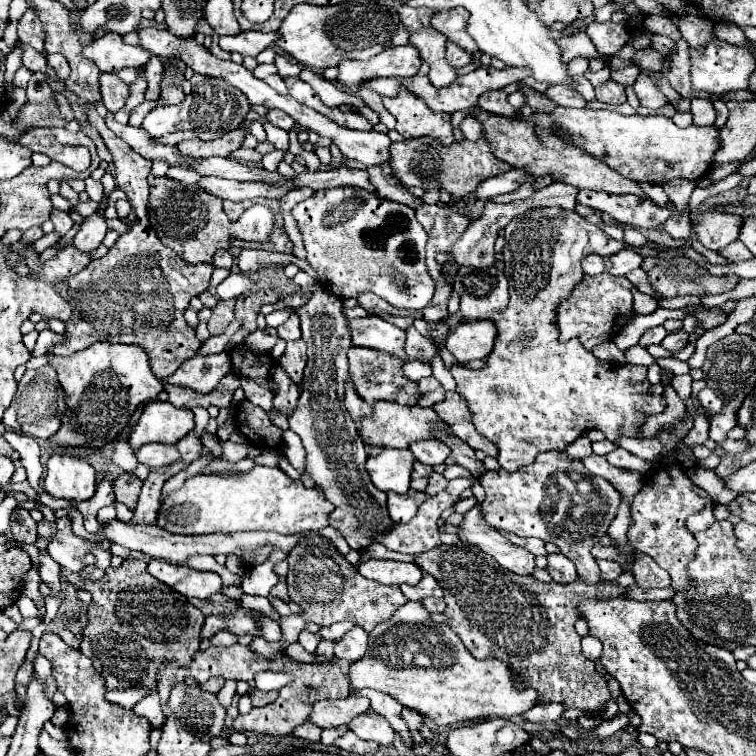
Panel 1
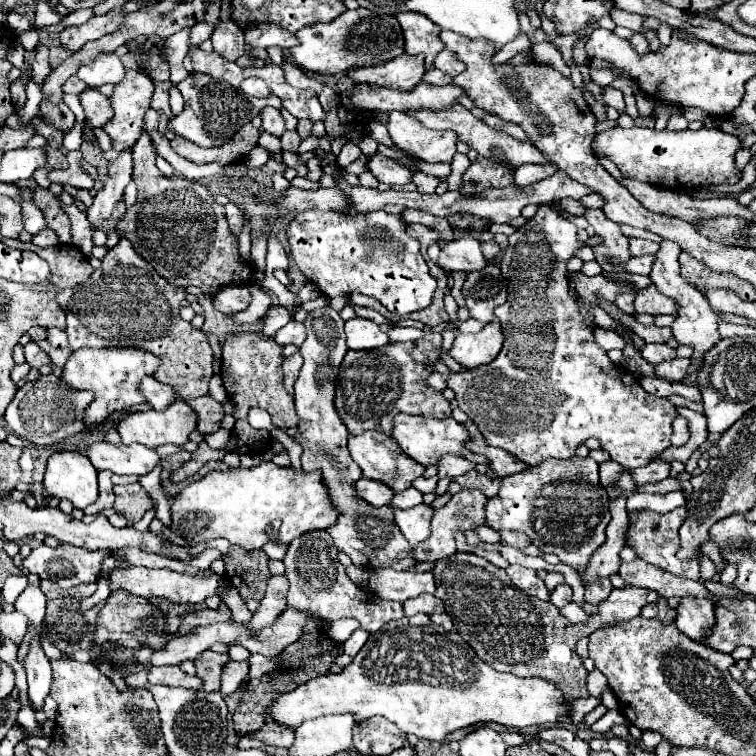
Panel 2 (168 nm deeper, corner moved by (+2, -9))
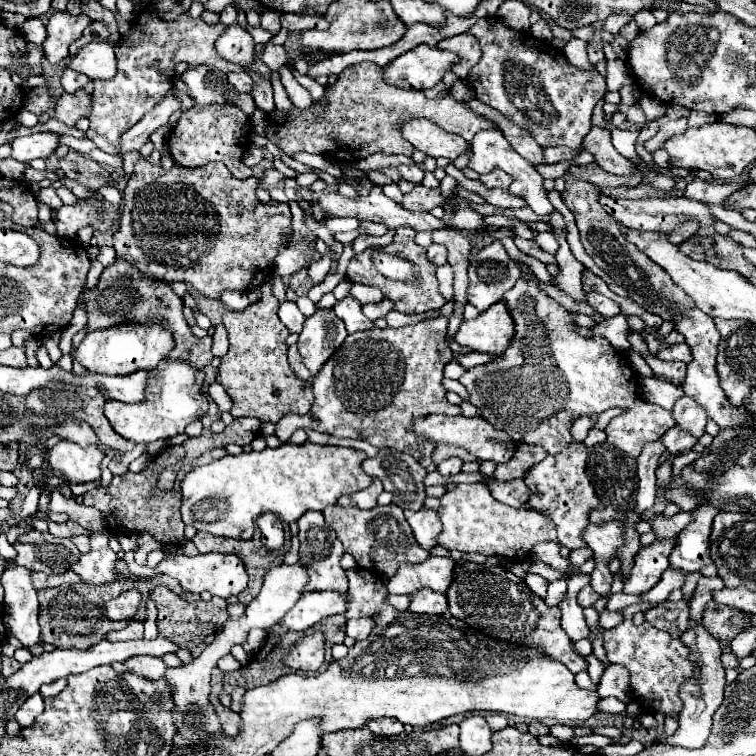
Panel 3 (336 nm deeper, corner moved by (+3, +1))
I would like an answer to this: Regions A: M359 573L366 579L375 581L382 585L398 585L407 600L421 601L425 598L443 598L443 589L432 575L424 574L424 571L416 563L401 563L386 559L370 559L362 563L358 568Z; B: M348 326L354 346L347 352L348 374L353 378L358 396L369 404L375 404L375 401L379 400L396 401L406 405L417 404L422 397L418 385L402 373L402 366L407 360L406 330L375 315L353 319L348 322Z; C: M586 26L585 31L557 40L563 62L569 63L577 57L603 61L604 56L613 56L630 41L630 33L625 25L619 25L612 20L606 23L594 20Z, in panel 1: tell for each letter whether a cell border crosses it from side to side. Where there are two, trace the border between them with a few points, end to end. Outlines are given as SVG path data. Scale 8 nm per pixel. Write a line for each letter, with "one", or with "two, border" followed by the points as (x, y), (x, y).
A: two, border (423, 573), (415, 584), (403, 583), (400, 586)
B: two, border (354, 346), (381, 350), (398, 357), (403, 362)
C: two, border (583, 32), (593, 44), (603, 56)

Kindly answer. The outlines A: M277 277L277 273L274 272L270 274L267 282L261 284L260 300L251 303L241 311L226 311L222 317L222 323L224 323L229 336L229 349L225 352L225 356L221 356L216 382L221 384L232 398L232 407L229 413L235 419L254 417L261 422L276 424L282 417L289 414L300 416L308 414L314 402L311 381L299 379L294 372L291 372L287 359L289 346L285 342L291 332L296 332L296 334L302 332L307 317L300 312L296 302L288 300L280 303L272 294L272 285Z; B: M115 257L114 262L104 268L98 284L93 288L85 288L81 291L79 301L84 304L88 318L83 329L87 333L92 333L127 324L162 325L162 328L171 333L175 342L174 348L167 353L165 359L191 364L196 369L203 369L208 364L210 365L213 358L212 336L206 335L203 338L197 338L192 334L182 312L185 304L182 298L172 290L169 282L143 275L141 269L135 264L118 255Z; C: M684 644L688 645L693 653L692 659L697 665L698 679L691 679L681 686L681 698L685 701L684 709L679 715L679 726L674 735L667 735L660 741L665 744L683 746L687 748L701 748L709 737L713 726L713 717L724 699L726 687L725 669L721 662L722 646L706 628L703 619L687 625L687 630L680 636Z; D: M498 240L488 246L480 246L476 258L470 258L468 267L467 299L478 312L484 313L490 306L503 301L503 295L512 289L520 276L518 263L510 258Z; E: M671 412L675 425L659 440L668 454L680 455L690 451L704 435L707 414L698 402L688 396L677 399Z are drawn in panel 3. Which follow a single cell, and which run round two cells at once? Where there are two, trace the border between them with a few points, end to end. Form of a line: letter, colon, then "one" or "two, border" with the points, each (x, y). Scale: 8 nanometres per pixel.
A: two, border (281, 303), (276, 313), (290, 333)
B: one
C: one
D: one
E: two, border (675, 425), (679, 425), (697, 440)

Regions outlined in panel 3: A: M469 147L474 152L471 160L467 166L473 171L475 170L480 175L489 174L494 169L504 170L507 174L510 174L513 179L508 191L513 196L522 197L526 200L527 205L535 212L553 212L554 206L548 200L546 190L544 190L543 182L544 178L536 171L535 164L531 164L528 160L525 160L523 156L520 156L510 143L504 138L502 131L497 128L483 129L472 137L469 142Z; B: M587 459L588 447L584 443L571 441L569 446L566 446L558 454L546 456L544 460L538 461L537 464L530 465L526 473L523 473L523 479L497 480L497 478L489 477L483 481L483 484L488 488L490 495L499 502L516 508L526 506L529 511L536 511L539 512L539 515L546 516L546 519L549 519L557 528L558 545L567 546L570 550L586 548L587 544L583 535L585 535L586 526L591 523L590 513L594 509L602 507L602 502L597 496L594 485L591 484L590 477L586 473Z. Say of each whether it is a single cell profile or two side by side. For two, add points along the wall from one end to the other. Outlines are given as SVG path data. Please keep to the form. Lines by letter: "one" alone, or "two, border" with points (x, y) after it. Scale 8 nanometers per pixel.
A: one
B: two, border (523, 479), (522, 482), (529, 493), (524, 502), (525, 505)

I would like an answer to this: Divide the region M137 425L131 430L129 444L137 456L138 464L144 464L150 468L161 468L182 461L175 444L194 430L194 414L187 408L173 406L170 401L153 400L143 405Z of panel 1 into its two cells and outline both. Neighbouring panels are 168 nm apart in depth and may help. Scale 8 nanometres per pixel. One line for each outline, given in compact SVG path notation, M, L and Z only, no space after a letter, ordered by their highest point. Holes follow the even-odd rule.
M170 401L148 402L143 405L140 417L129 436L129 444L134 452L148 443L175 446L195 427L192 411L175 407Z
M148 443L135 452L138 464L161 468L182 461L182 455L174 445Z

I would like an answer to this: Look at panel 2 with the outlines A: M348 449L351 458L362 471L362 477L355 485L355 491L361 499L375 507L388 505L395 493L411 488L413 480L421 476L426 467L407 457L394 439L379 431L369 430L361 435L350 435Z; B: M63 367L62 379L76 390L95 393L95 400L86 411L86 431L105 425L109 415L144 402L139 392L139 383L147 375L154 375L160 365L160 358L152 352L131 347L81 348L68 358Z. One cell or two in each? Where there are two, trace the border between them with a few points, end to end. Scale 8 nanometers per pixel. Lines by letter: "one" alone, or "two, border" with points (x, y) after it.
A: two, border (362, 477), (381, 481), (396, 492)
B: one

